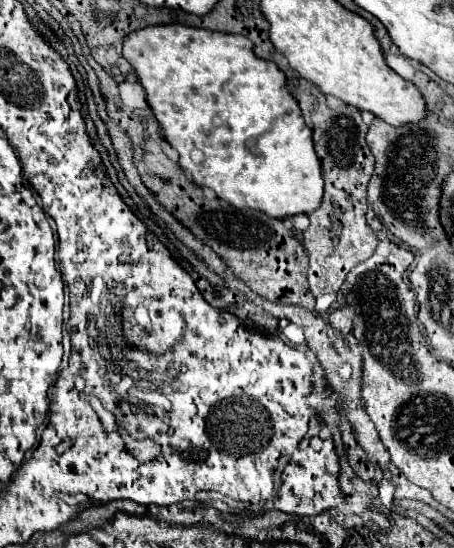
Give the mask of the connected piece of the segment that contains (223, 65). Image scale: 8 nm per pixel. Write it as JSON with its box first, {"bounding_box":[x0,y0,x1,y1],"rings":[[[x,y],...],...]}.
{"bounding_box":[123,24,323,220],"rings":[[[183,24],[147,26],[147,28],[141,28],[141,30],[125,36],[123,54],[125,54],[125,60],[135,68],[137,78],[147,92],[147,102],[149,102],[157,122],[161,124],[163,136],[177,150],[179,166],[183,168],[185,174],[189,174],[193,184],[197,184],[201,188],[211,188],[217,194],[217,198],[233,204],[237,210],[259,210],[259,212],[267,214],[269,218],[281,218],[283,220],[283,218],[295,216],[295,214],[311,214],[313,210],[319,208],[321,196],[323,196],[323,178],[321,178],[321,164],[319,164],[319,158],[317,158],[315,148],[313,148],[313,138],[311,138],[313,132],[305,124],[297,100],[287,90],[285,74],[277,68],[275,62],[267,62],[267,60],[257,58],[253,54],[253,44],[247,38],[237,36],[237,34],[211,32],[211,30],[203,30],[203,28],[189,28]]]}

